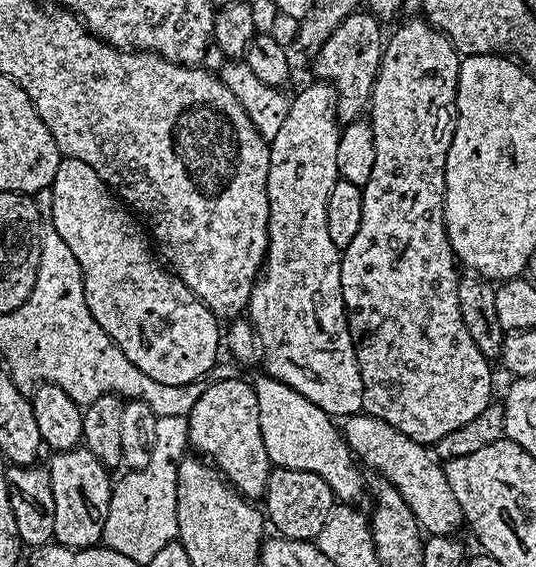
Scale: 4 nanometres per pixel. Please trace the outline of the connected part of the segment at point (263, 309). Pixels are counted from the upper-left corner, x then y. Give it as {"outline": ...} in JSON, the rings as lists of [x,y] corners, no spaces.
{"outline":[[[314,86],[303,90],[297,98],[292,98],[279,133],[268,142],[269,249],[265,253],[259,280],[249,296],[247,317],[256,336],[268,349],[277,349],[277,341],[281,341],[281,337],[277,337],[281,329],[273,329],[273,325],[277,325],[277,317],[281,317],[281,321],[293,321],[293,325],[285,329],[285,337],[289,337],[289,341],[301,341],[301,345],[297,345],[297,349],[301,349],[301,357],[297,357],[296,366],[301,365],[301,369],[308,369],[306,378],[321,381],[321,385],[309,385],[305,396],[325,413],[337,419],[345,419],[350,414],[362,412],[364,389],[357,357],[352,350],[349,322],[345,319],[345,304],[341,294],[341,253],[331,243],[331,235],[327,231],[327,203],[339,180],[336,147],[340,141],[341,129],[333,118],[334,94],[324,86]]]}

